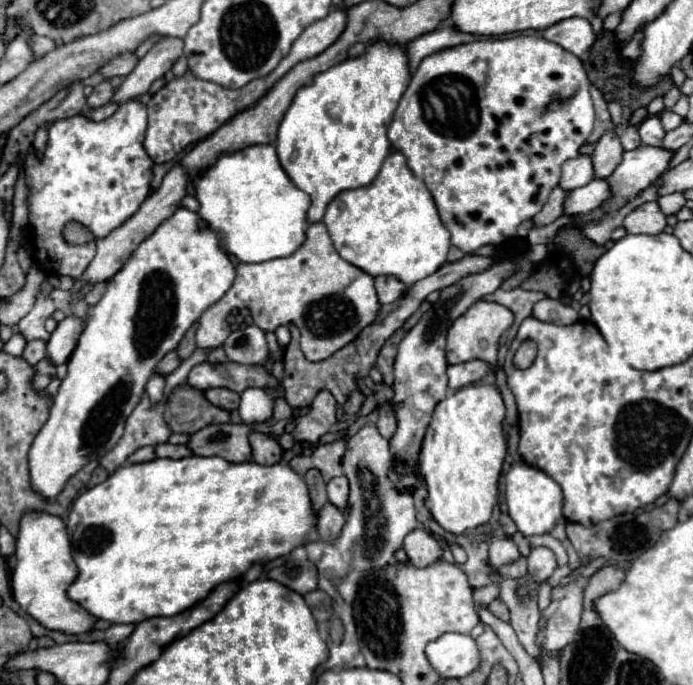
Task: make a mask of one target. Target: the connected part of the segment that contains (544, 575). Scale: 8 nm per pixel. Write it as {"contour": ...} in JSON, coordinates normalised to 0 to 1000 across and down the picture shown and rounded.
{"contour":[[[768,799],[762,813],[762,842],[773,851],[785,851],[805,828],[802,810],[791,799]]]}

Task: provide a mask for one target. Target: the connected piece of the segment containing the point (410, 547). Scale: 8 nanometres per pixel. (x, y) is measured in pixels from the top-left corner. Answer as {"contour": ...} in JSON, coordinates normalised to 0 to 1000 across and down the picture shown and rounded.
{"contour":[[[597,772],[595,778],[589,778],[589,784],[583,787],[583,804],[597,828],[618,828],[638,813],[635,796],[612,772]]]}

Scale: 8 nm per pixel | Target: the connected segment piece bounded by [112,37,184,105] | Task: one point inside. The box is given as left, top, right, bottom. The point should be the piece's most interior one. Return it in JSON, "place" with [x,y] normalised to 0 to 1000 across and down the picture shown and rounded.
{"place":[235,80]}

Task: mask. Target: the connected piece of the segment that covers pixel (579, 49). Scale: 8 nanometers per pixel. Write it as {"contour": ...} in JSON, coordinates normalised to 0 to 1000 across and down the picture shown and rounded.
{"contour":[[[823,25],[814,31],[805,31],[802,36],[782,45],[782,54],[814,69],[817,74],[828,80],[846,77],[857,63],[857,48],[851,39],[851,31],[843,25]]]}

